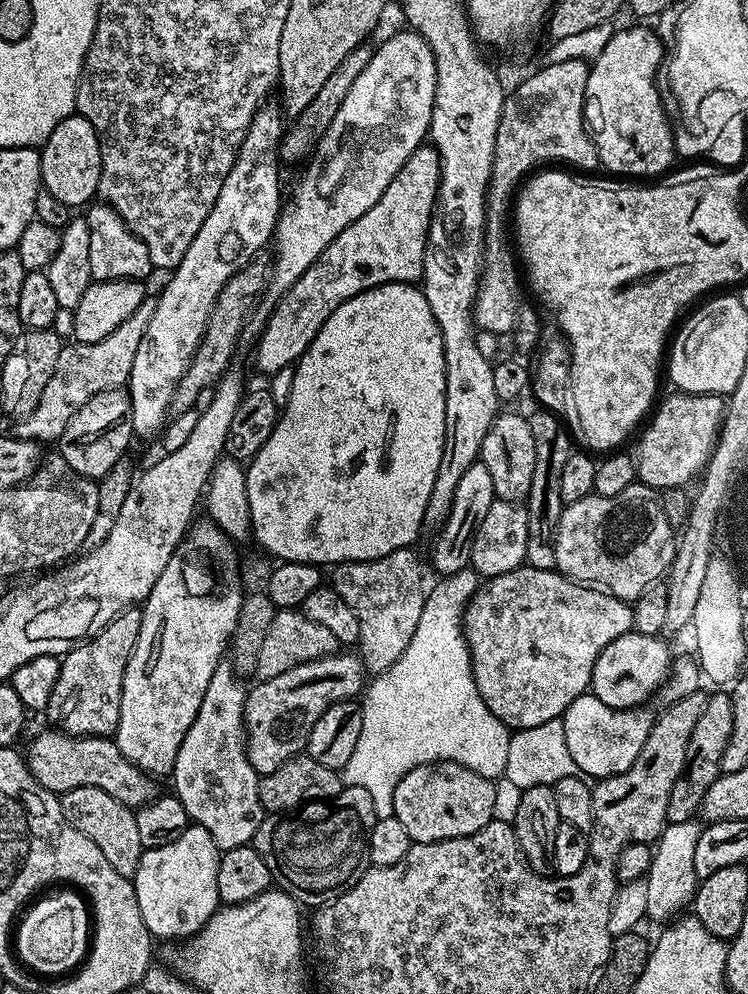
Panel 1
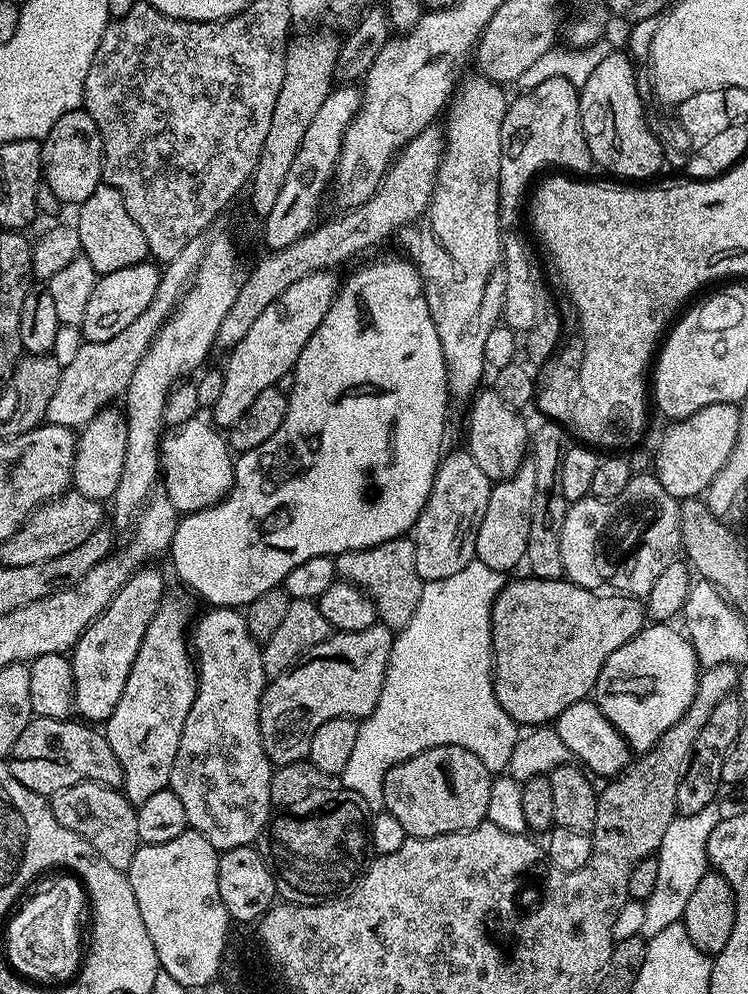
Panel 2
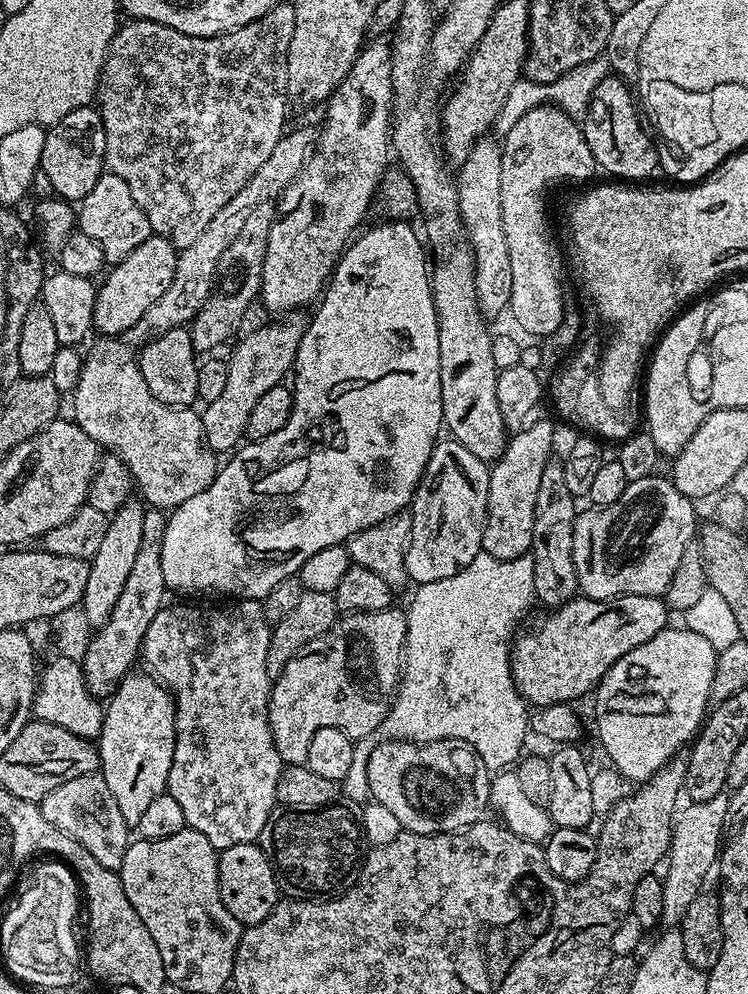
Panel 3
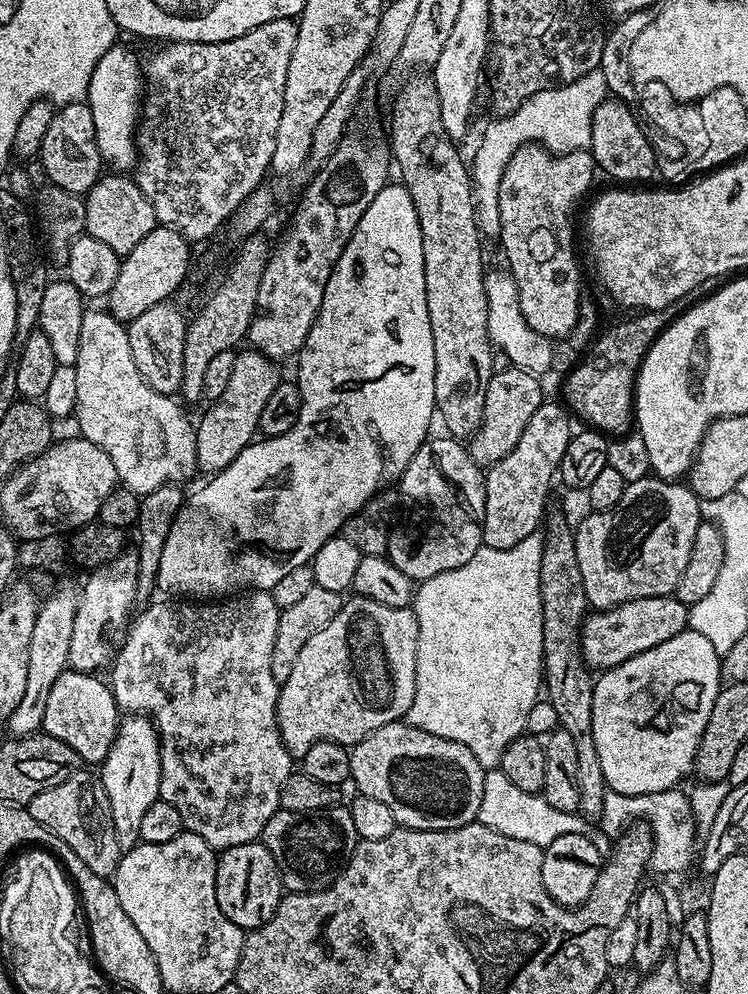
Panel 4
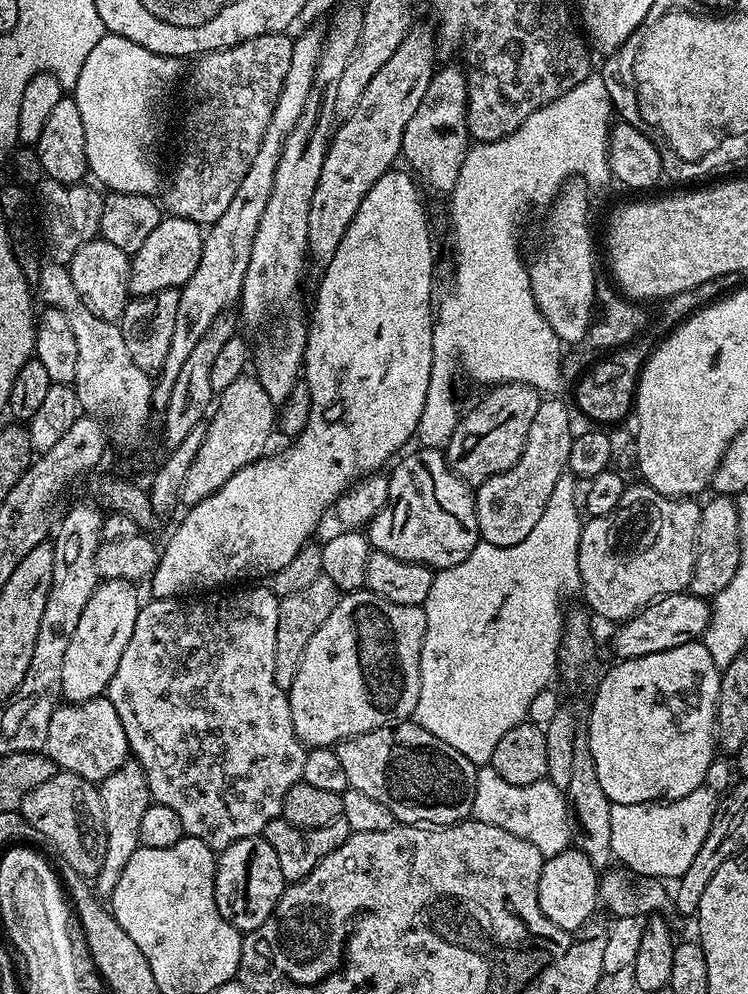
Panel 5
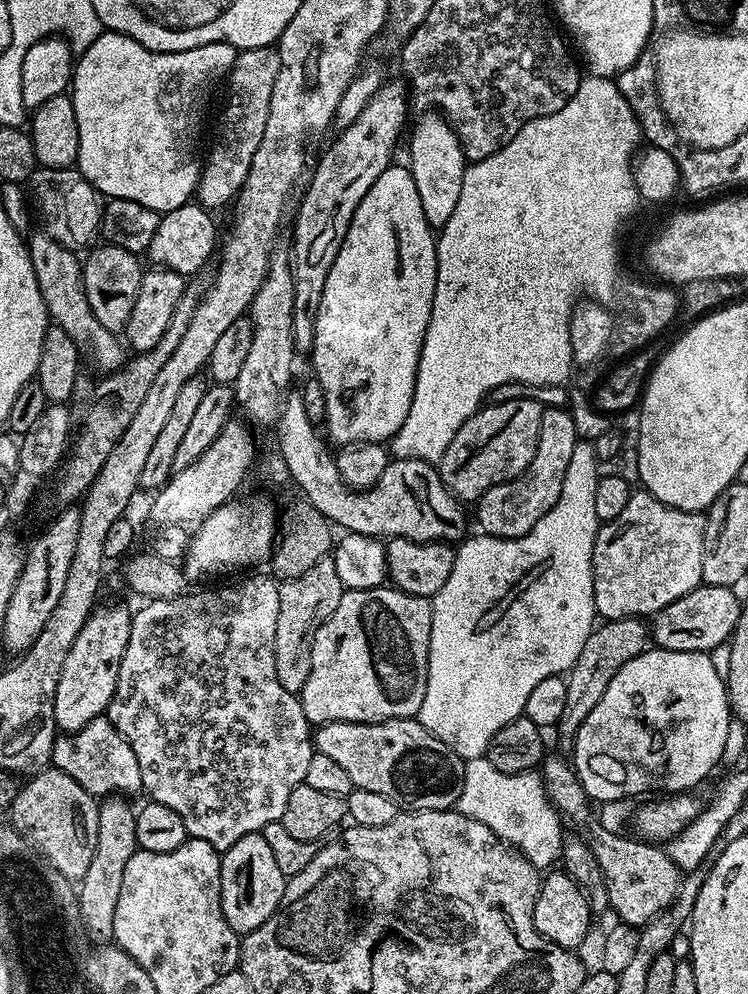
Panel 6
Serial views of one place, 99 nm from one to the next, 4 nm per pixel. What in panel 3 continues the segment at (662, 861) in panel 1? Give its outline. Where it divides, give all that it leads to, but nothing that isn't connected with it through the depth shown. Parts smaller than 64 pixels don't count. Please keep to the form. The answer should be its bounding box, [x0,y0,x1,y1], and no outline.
[661,793,729,928]

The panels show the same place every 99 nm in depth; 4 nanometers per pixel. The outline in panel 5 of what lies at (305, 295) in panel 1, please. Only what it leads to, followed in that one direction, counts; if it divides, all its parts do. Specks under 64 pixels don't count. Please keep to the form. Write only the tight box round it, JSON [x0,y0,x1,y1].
[180,374,278,506]

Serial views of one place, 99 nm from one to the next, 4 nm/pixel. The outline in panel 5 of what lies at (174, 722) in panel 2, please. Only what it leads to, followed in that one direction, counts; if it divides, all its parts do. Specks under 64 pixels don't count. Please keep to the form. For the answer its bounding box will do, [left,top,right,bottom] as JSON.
[94,762,153,898]

